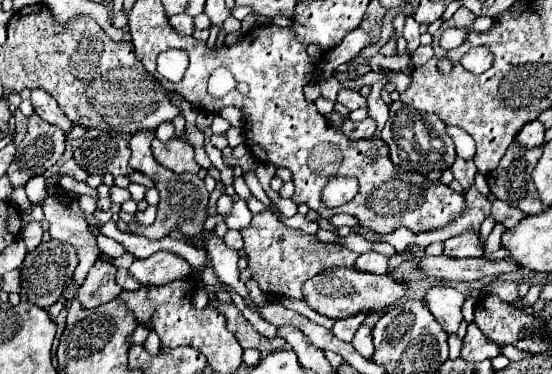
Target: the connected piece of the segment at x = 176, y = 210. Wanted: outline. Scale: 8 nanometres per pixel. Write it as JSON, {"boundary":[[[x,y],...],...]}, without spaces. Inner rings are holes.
{"boundary":[[[139,130],[137,134],[131,134],[129,146],[131,146],[133,156],[131,156],[129,164],[155,182],[155,188],[159,190],[159,196],[161,196],[161,200],[157,204],[157,218],[147,228],[140,228],[140,223],[138,222],[128,223],[128,228],[129,230],[137,230],[139,234],[143,234],[145,238],[151,238],[151,240],[159,240],[159,238],[167,236],[171,232],[171,228],[175,228],[187,238],[187,242],[191,246],[205,248],[203,246],[203,240],[205,240],[203,238],[203,222],[205,222],[205,208],[207,208],[207,200],[209,200],[209,192],[205,188],[205,180],[199,178],[197,174],[185,174],[185,178],[181,178],[179,174],[163,168],[153,158],[153,152],[151,152],[153,138],[155,138],[155,130]]]}

